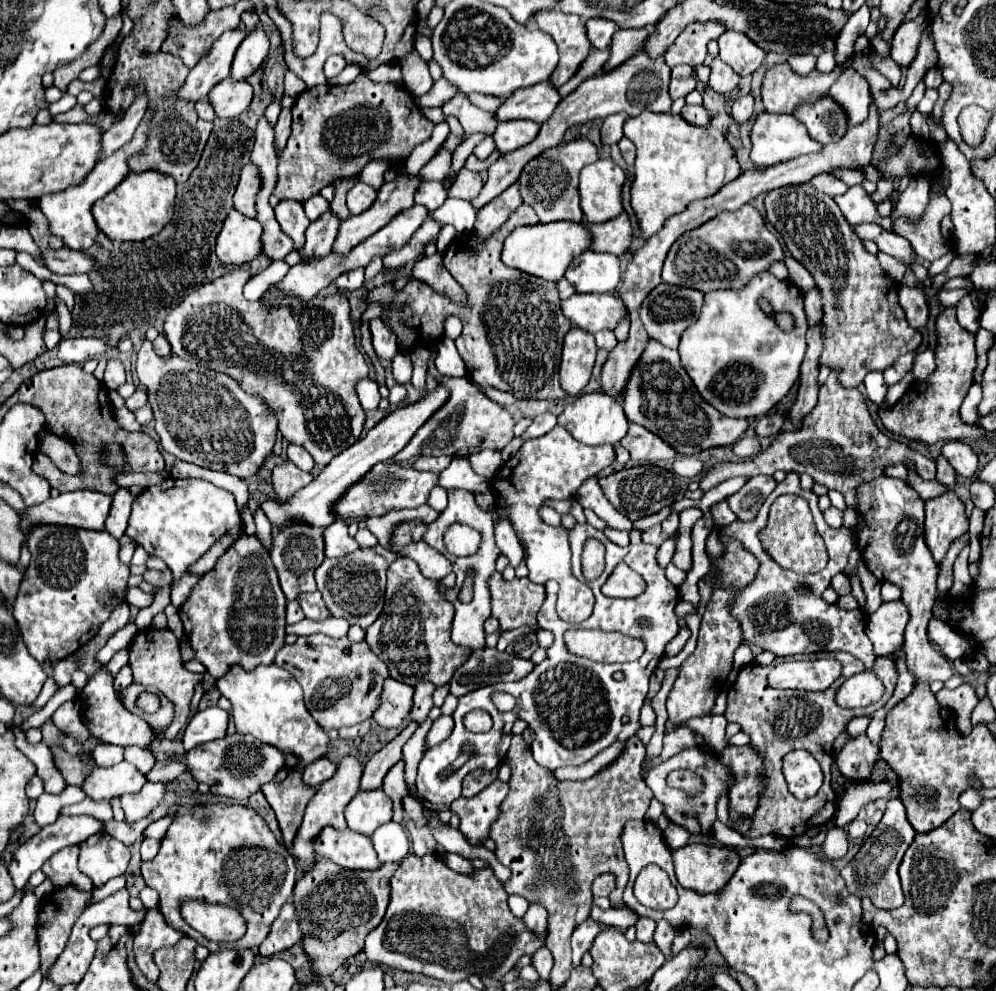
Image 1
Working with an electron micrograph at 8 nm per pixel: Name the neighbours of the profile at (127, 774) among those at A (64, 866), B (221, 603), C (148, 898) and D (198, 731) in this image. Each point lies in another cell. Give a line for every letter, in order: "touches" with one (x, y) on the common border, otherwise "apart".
A: apart
B: apart
C: apart
D: apart

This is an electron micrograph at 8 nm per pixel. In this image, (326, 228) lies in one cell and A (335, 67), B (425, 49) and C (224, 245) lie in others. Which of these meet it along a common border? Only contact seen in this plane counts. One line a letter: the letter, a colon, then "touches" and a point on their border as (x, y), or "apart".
A: apart
B: apart
C: apart

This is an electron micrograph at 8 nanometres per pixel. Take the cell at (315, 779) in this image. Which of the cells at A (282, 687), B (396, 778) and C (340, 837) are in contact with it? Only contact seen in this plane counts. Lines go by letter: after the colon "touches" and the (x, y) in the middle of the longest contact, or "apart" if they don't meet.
A: touches (313, 761)
B: apart
C: apart

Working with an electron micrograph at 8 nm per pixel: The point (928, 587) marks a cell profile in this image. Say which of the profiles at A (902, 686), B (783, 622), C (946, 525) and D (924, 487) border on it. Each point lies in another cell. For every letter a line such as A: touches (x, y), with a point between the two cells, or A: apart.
A: touches (907, 665)
B: touches (856, 537)
C: touches (931, 553)
D: touches (915, 491)

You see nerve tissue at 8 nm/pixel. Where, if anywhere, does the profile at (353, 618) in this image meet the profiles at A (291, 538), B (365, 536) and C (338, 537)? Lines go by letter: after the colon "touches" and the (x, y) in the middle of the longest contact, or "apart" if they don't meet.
A: touches (315, 571)
B: touches (369, 547)
C: touches (343, 555)

